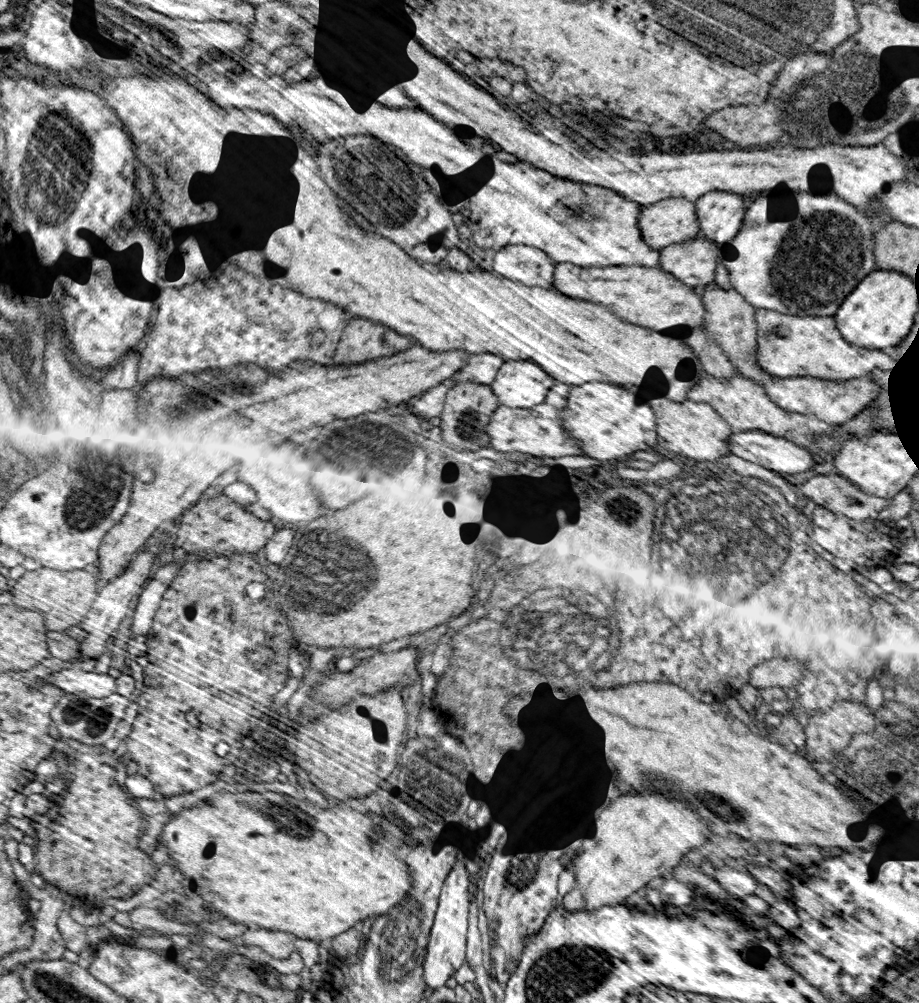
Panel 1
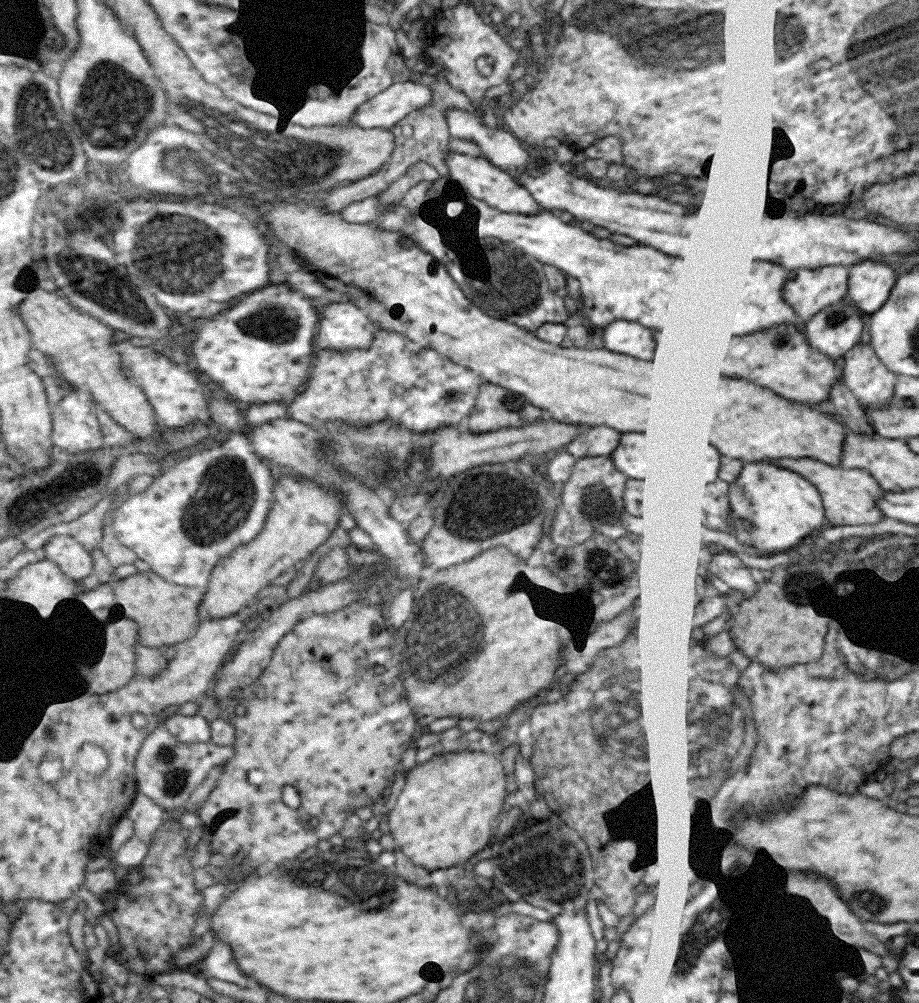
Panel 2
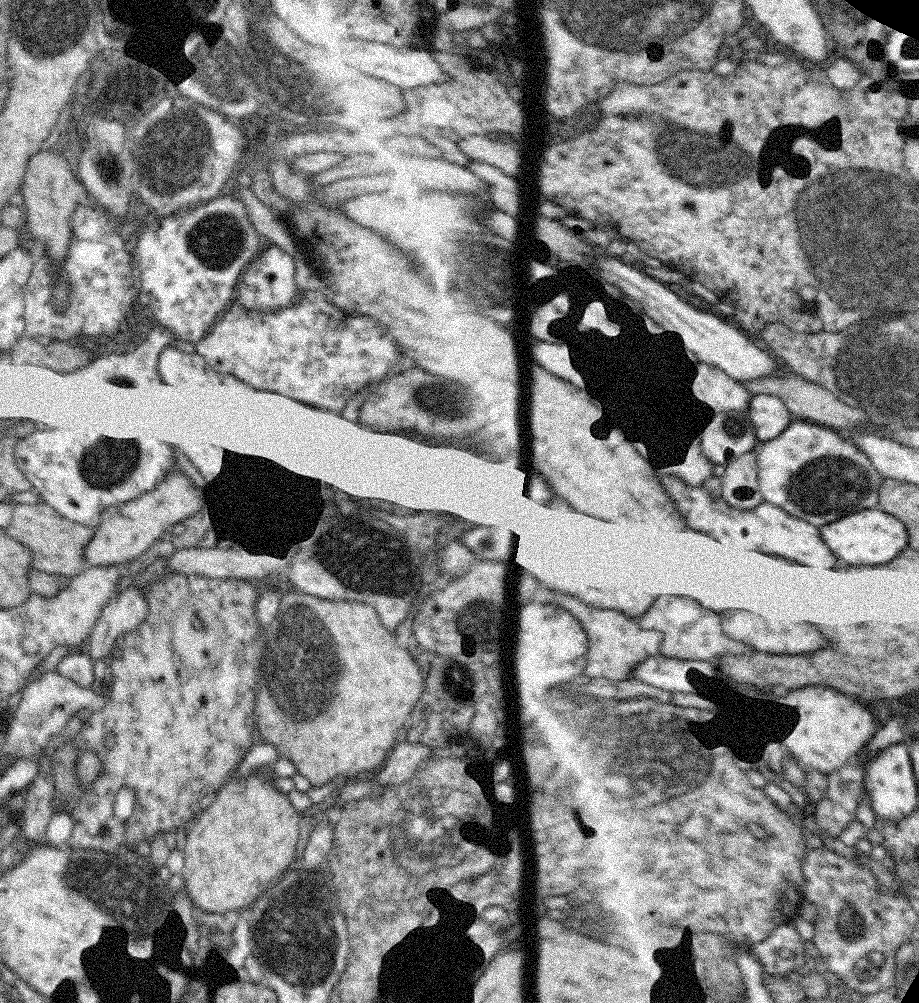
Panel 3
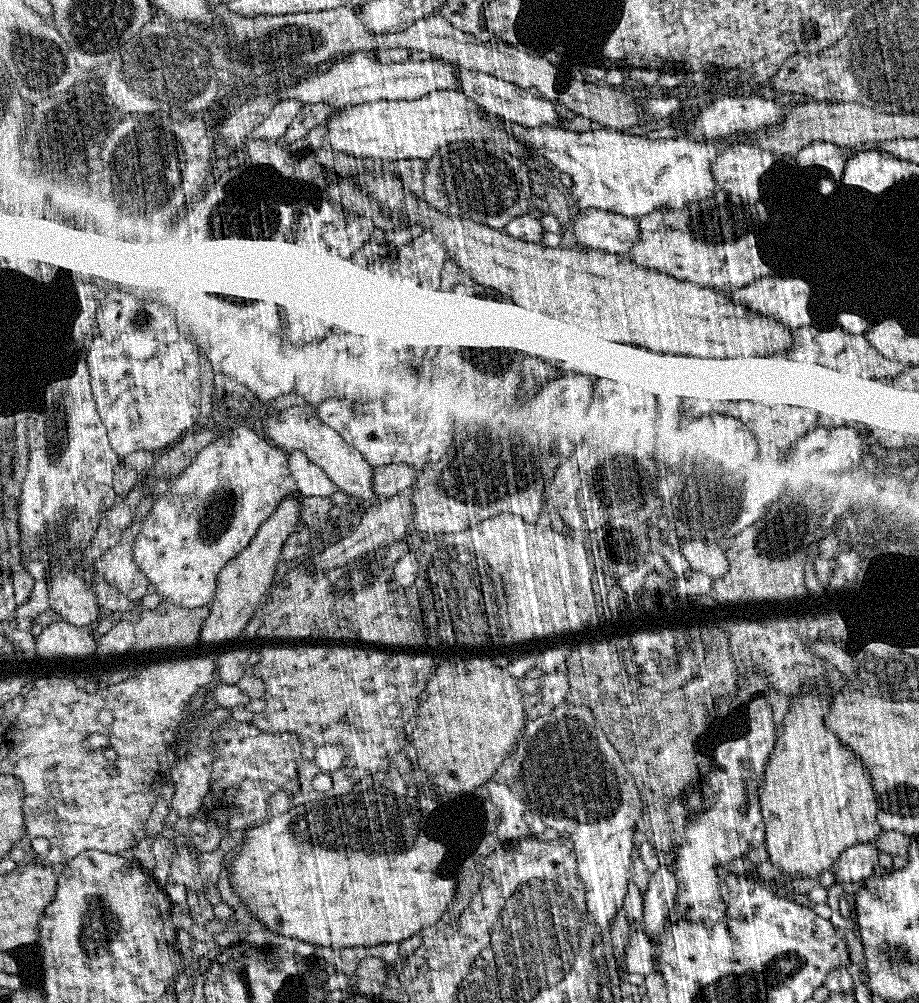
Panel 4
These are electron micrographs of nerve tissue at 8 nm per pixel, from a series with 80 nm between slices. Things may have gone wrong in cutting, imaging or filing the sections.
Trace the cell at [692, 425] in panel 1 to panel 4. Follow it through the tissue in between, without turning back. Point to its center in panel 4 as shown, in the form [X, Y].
[776, 424]

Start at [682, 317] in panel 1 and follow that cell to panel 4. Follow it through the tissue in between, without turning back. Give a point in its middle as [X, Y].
[717, 240]

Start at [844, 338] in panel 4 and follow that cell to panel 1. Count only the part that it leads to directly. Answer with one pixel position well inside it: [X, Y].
[740, 402]

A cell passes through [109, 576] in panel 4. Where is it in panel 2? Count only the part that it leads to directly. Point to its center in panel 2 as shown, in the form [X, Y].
[117, 554]

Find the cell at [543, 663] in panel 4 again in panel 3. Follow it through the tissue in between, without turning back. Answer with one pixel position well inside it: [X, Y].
[404, 760]

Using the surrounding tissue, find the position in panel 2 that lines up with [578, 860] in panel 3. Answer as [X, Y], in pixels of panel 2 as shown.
[879, 726]

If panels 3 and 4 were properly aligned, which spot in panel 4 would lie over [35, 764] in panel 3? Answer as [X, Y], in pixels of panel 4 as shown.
[226, 772]

